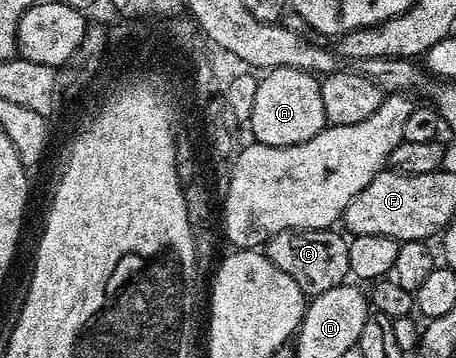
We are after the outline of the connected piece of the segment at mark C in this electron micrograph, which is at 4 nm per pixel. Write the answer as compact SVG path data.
M291 228L282 234L274 234L274 238L263 245L262 251L282 274L290 274L290 278L298 282L308 298L334 290L334 286L345 283L350 276L348 240L332 228Z

